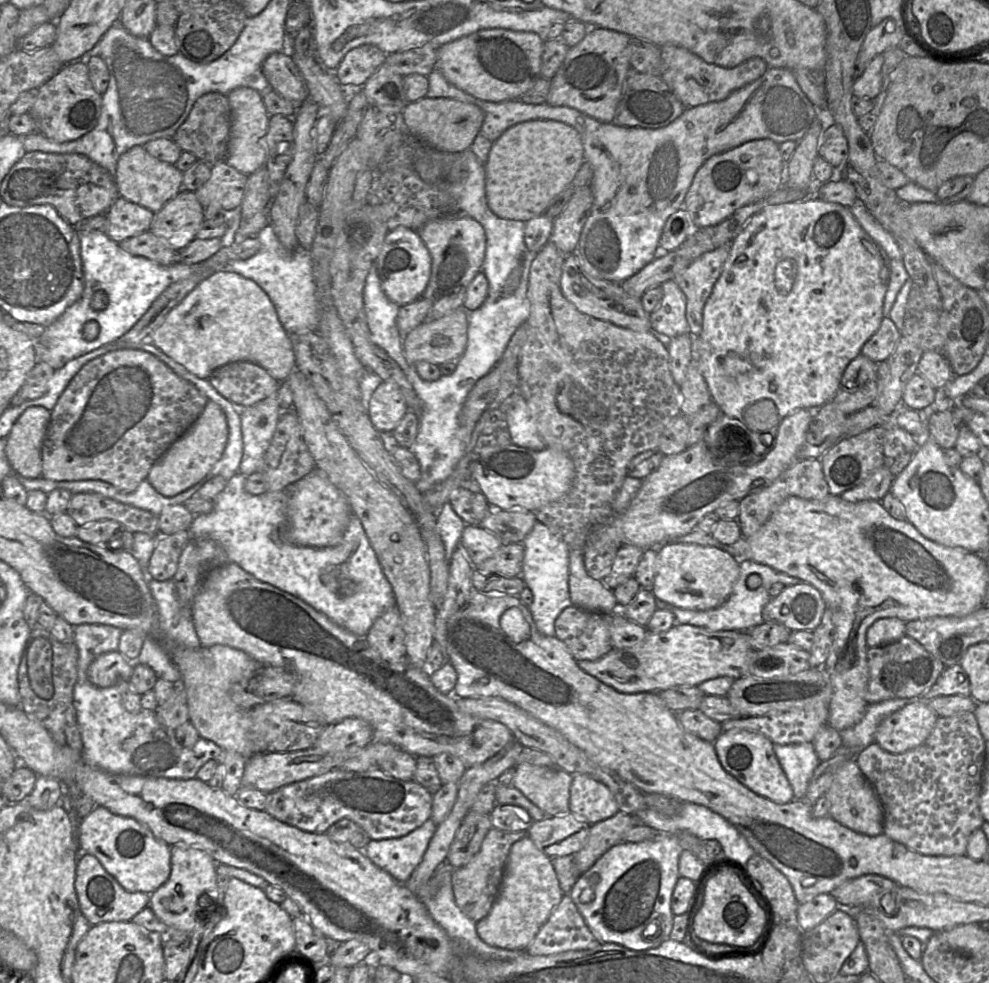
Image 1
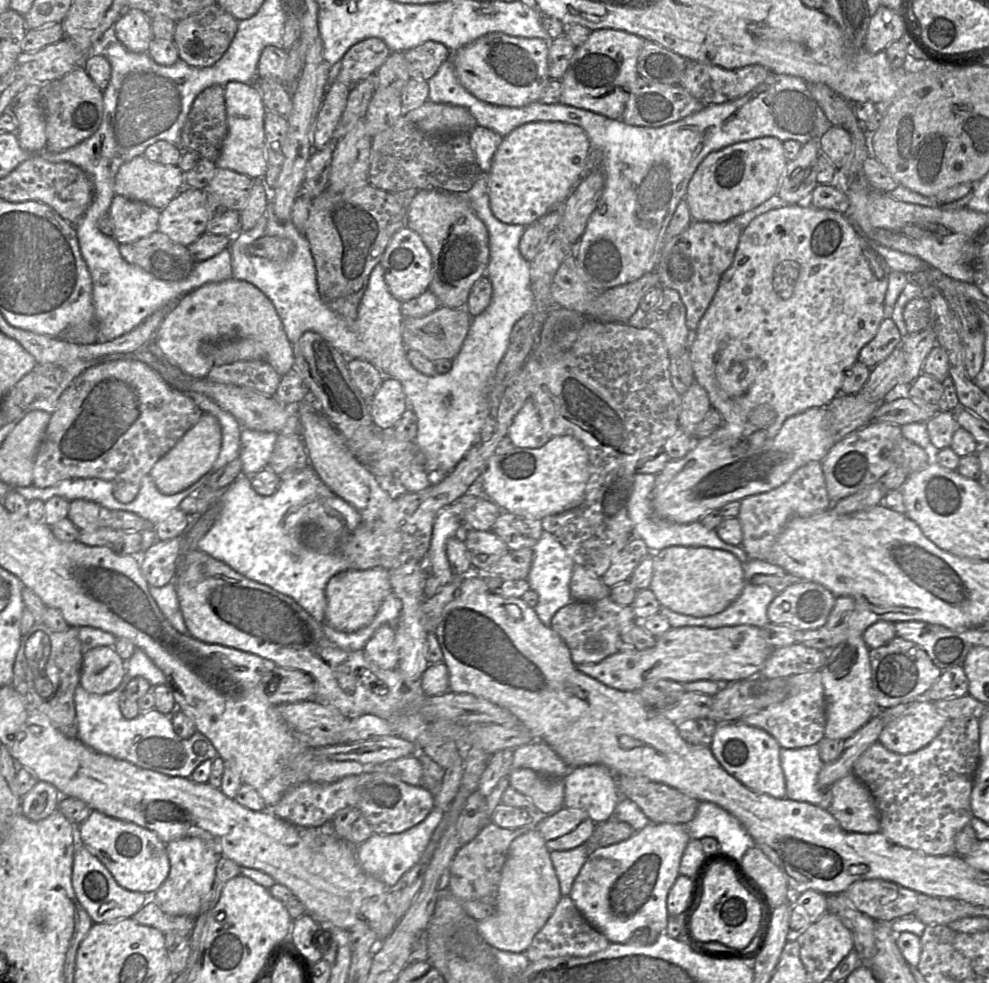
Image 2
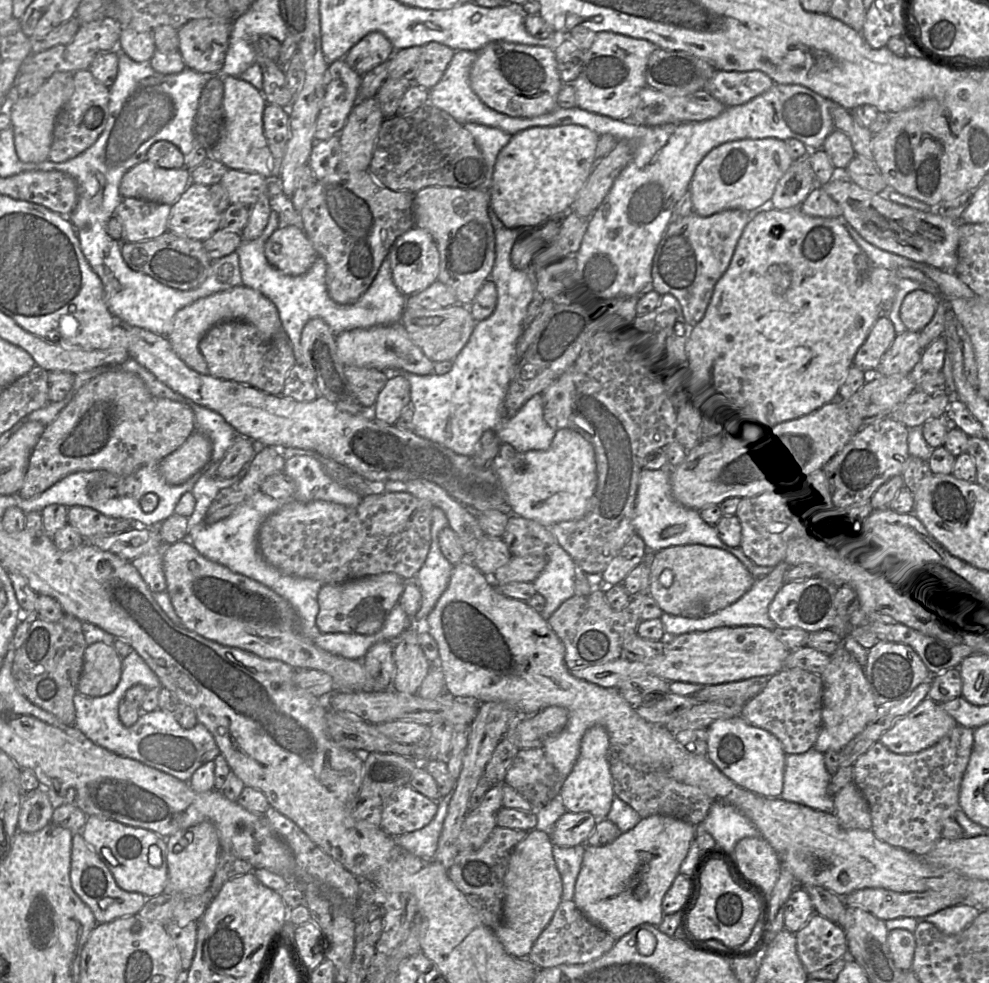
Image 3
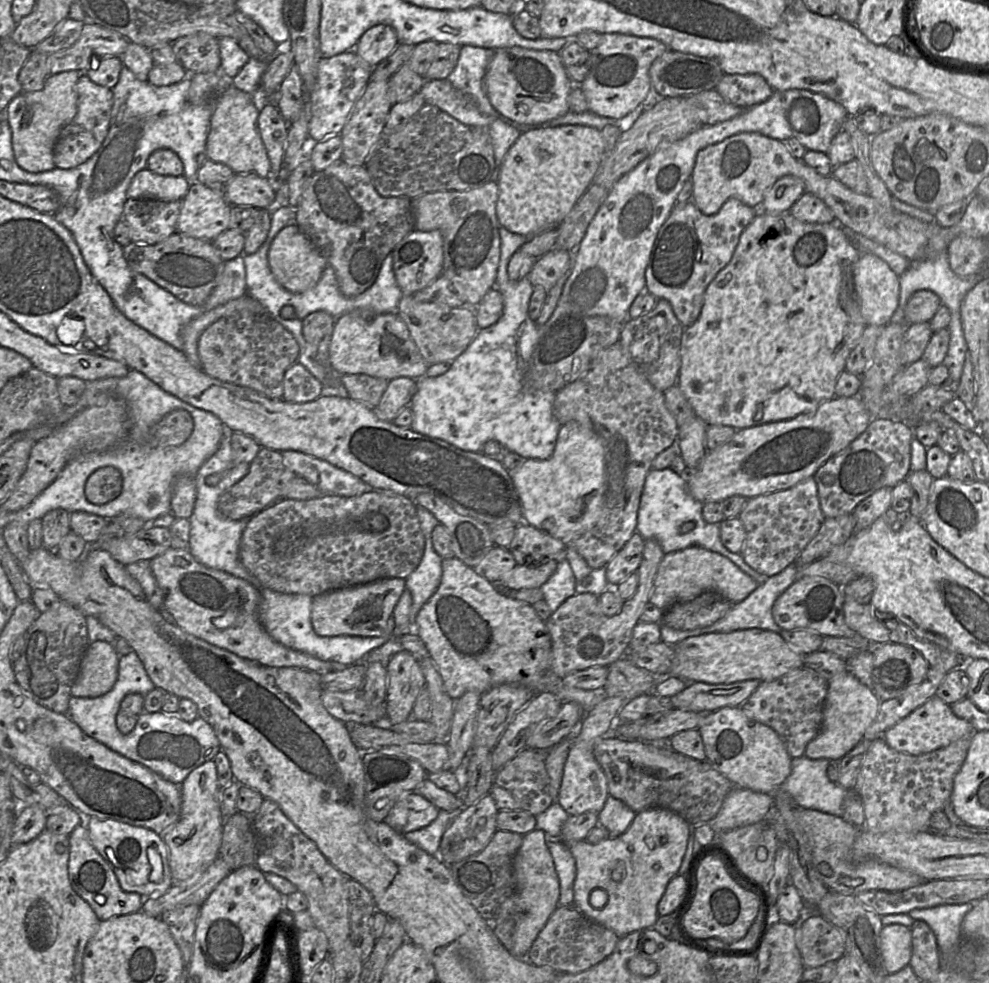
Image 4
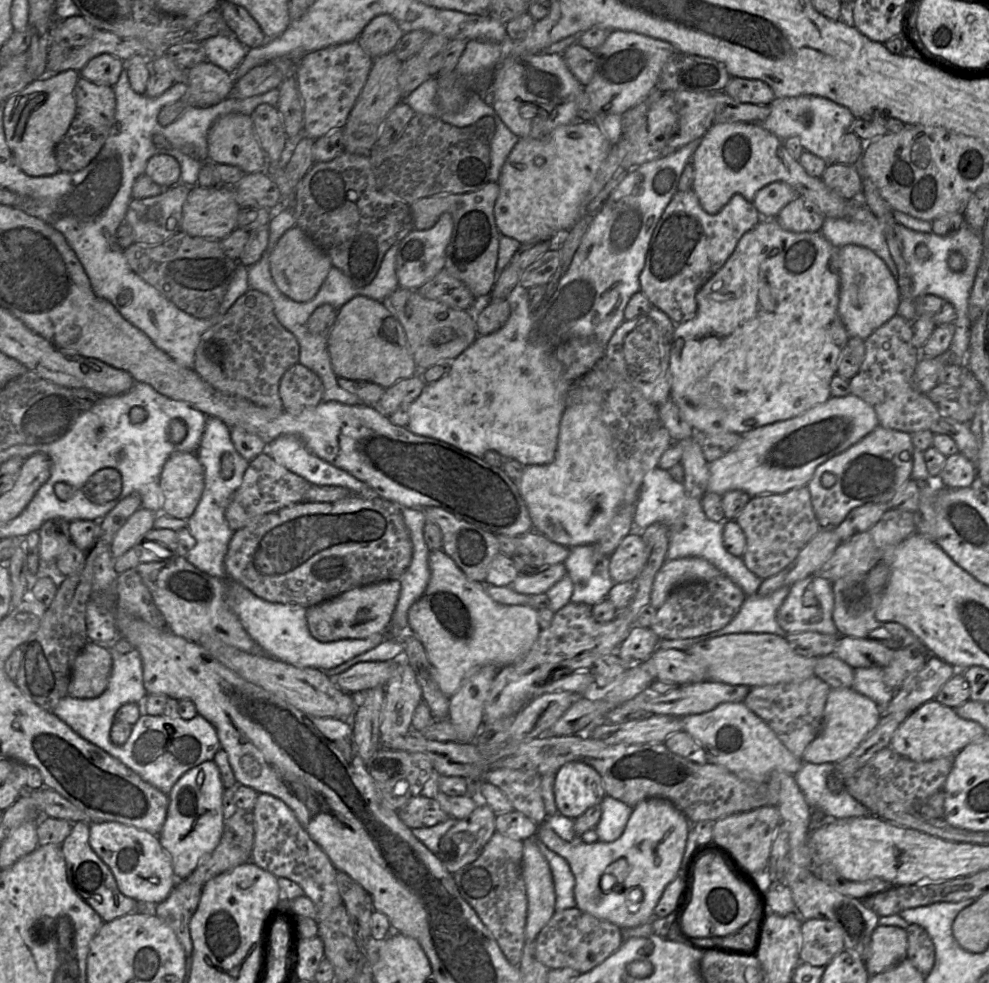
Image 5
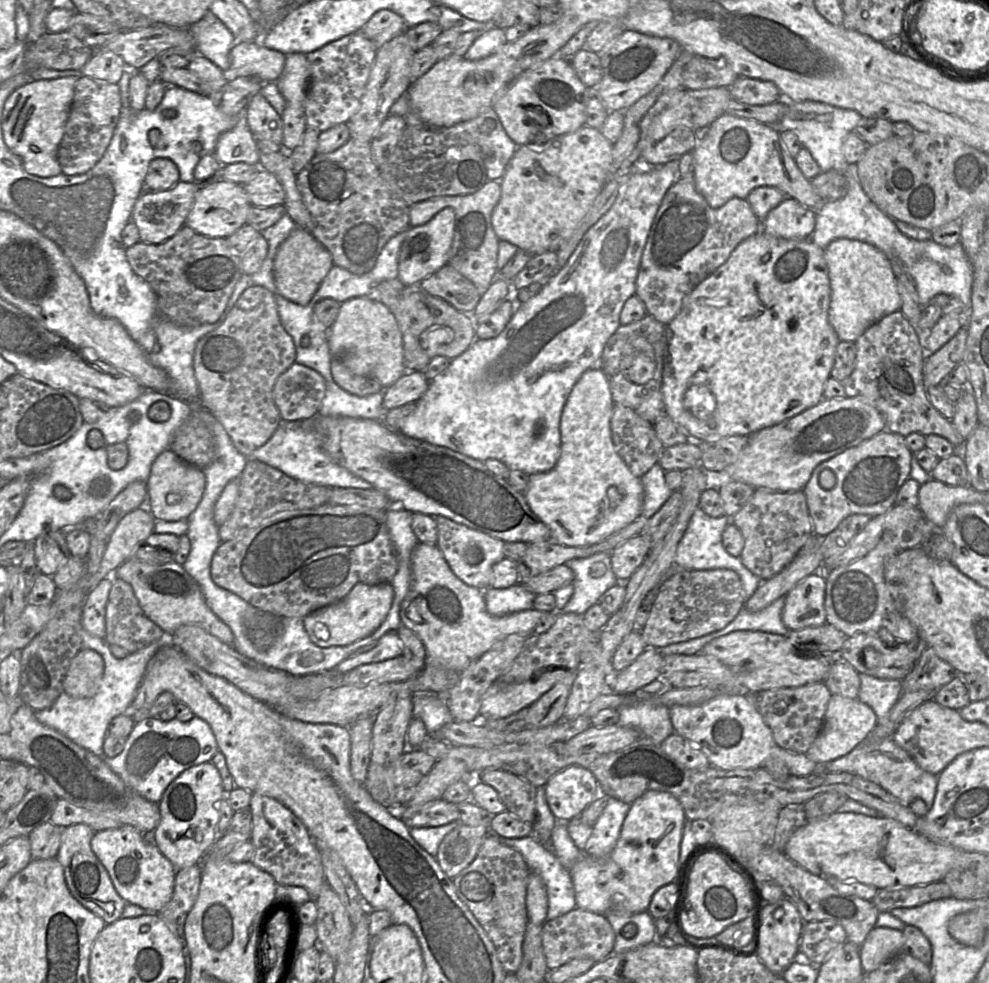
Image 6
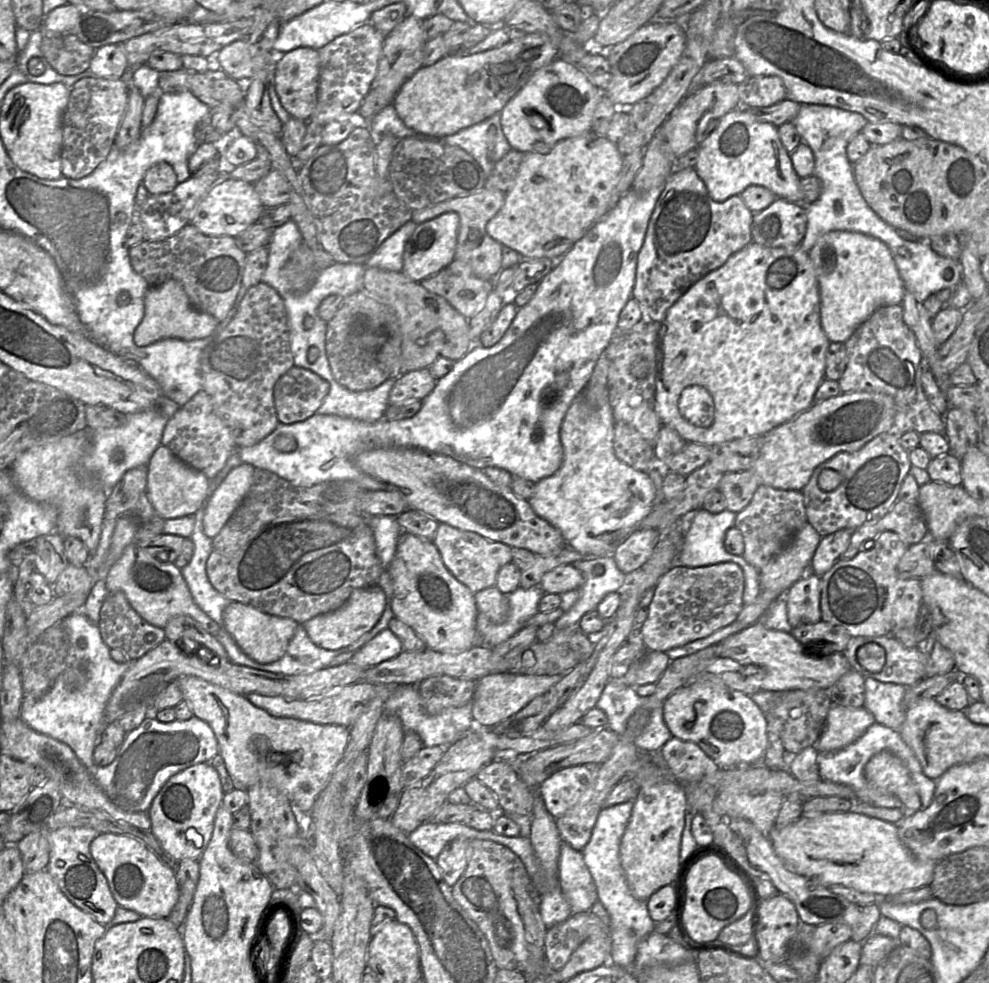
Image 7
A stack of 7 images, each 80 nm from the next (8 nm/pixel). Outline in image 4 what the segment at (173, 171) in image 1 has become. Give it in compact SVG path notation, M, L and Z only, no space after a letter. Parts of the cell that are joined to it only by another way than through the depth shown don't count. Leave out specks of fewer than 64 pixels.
M144 168L133 177L126 195L127 199L181 201L187 194L191 183L184 175L162 176Z

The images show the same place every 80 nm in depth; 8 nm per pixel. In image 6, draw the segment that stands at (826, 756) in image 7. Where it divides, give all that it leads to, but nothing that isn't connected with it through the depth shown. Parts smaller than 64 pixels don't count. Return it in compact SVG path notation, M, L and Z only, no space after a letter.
M893 737L867 739L848 754L817 765L820 767L820 773L848 772L859 775L878 784L908 807L917 798L923 799L928 807L932 807L933 798L936 796L938 775L924 771L905 749L896 744Z

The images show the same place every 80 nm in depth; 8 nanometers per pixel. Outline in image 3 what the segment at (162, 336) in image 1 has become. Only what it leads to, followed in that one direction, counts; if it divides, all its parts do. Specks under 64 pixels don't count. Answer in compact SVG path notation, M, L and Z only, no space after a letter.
M242 284L199 298L177 311L172 331L166 337L175 353L187 366L200 374L208 374L206 361L199 350L199 342L211 327L228 320L238 320L252 324L264 339L273 339L285 335L275 305L259 291Z

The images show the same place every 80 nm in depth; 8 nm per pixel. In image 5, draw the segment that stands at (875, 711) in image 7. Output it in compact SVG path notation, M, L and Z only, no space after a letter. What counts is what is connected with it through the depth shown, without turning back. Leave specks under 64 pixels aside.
M882 667L855 668L853 688L872 699L881 708L882 715L883 709L891 702L895 695L895 691L885 683L884 668Z

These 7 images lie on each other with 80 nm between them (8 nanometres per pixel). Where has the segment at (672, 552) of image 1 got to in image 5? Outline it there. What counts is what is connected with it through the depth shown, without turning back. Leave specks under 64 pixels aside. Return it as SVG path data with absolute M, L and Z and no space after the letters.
M703 558L666 560L653 581L650 604L658 609L676 587L687 583L708 582L721 575L718 568Z

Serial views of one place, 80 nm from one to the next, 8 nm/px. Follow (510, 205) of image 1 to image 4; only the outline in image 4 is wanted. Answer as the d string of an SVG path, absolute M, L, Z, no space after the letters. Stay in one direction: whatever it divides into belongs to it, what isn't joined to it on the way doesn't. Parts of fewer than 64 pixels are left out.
M580 125L528 127L506 153L497 180L500 226L531 236L559 224L586 192L606 155L600 130Z

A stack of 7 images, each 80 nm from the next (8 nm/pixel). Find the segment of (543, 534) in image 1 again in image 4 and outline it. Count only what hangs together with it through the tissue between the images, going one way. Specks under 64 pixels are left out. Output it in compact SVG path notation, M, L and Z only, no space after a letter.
M566 559L559 561L557 569L540 587L551 614L569 597L576 594L576 581Z

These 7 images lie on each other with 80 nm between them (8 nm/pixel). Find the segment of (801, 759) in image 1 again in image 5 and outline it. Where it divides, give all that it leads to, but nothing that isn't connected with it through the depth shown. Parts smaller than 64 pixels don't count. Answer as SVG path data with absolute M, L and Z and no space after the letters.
M803 762L800 770L794 774L795 781L811 810L837 819L871 815L846 789L833 793L828 788L828 776L834 770L835 764L831 762Z

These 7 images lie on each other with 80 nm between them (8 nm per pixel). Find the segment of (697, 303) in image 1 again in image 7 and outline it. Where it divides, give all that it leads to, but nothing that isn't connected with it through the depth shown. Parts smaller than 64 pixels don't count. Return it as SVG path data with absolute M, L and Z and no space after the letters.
M695 168L674 170L664 184L648 223L643 245L638 254L632 297L639 303L646 319L661 323L667 310L696 282L718 269L735 253L752 242L751 224L754 213L740 196L723 202L714 201Z

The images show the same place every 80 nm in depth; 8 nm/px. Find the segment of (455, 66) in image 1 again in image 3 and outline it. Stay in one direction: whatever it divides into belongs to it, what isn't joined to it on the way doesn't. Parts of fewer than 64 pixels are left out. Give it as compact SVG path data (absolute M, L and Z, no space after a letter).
M493 41L477 51L470 71L470 85L491 109L511 117L533 118L554 111L562 87L554 49Z

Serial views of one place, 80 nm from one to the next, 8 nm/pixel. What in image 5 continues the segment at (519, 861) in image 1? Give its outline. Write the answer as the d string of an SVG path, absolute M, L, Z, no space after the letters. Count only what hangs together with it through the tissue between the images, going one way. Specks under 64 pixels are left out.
M536 836L523 840L522 869L528 899L525 942L533 942L555 913L555 888Z

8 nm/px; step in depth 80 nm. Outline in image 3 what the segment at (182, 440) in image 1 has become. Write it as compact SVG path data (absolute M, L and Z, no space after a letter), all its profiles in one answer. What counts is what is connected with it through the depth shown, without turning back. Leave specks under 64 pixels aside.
M195 430L179 448L158 462L159 472L169 485L183 484L210 464L211 451L208 437Z

